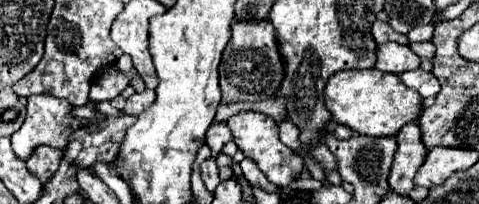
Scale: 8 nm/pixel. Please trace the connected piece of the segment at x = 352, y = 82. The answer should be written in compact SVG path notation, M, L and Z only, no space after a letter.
M378 69L334 73L334 77L328 79L324 97L326 107L330 109L332 119L338 125L346 125L354 133L370 137L396 135L400 127L404 127L410 121L416 121L422 113L422 97L414 89L406 87L398 79L398 75L380 73Z

